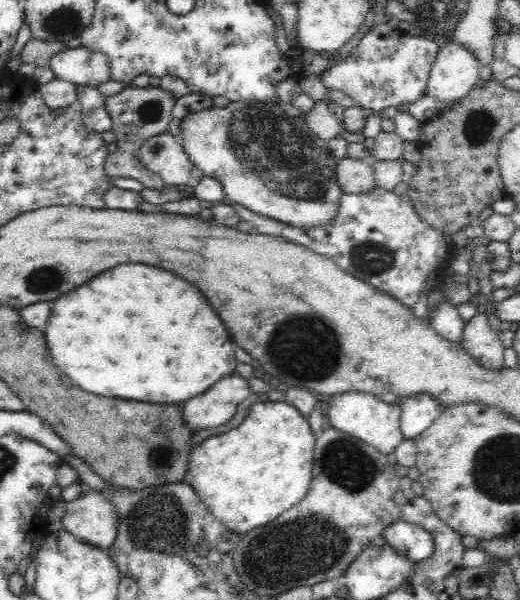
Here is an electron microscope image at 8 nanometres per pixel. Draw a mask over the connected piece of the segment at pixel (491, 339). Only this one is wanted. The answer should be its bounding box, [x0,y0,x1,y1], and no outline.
[460,314,504,369]

